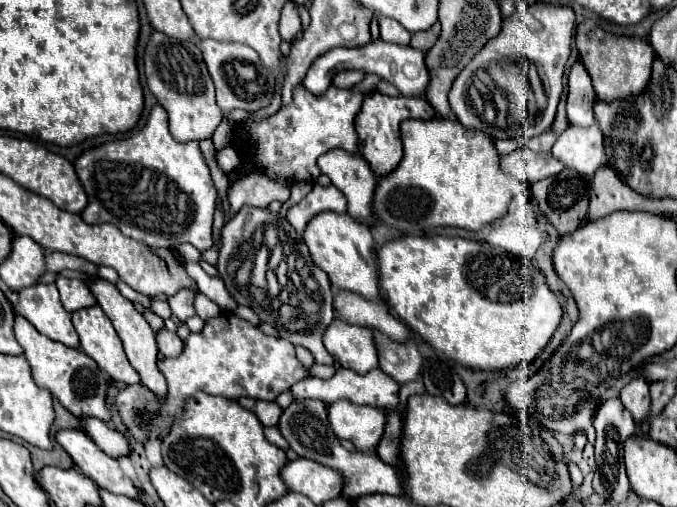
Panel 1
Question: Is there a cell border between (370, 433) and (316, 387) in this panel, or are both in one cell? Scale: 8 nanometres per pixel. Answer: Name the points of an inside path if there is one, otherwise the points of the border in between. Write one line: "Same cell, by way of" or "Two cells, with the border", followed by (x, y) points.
Two cells, with the border (329, 405), (339, 401), (350, 401), (357, 405), (375, 406), (376, 408), (385, 409), (385, 411), (388, 412)

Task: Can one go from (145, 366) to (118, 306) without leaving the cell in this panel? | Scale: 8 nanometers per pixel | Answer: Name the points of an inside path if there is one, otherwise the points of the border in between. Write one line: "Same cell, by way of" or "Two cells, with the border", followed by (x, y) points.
Same cell, by way of (130, 329)

